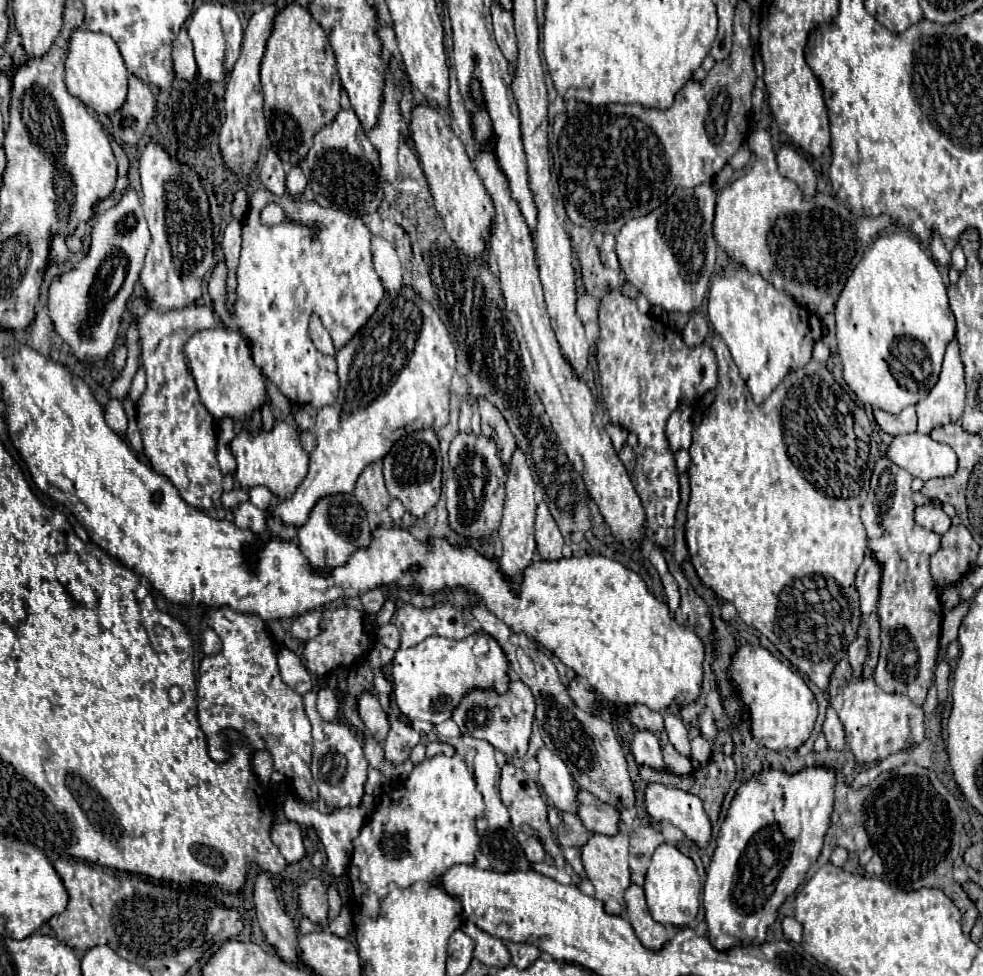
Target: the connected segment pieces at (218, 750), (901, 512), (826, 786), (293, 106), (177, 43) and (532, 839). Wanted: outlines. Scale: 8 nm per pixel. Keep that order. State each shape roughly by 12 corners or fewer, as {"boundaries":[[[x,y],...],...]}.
{"boundaries":[[[208,612],[198,720],[224,762],[238,730],[302,800],[316,800],[302,696],[276,664],[266,622]],[[882,456],[862,506],[882,568],[874,680],[924,704],[940,648],[940,536]],[[764,768],[706,870],[708,938],[762,944],[822,850],[836,770]],[[300,4],[276,14],[260,78],[286,166],[340,112],[328,36]],[[184,28],[174,40],[172,60],[178,78],[196,76],[192,40]],[[536,836],[522,844],[532,864],[544,862],[544,846]]]}

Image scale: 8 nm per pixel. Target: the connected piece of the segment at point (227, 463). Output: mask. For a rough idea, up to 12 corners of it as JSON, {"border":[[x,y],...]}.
{"border":[[218,444],[222,474],[236,470],[236,460],[226,444]]}

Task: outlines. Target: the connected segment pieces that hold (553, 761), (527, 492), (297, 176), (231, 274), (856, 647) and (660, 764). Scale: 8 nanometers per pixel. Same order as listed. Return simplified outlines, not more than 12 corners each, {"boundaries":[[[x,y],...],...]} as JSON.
{"boundaries":[[[540,748],[538,786],[556,808],[576,814],[580,788],[566,764]],[[516,448],[506,478],[500,568],[520,582],[536,554],[534,478]],[[300,166],[286,176],[286,188],[292,196],[304,192],[306,182]],[[232,220],[222,238],[228,292],[236,288],[242,226]],[[858,636],[848,648],[848,660],[858,672],[868,658],[868,640]],[[636,730],[632,750],[638,764],[666,768],[654,732]]]}

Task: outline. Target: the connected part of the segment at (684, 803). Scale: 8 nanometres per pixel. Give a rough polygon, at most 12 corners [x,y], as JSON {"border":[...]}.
{"border":[[654,782],[646,810],[668,820],[698,846],[710,820],[698,796]]}

